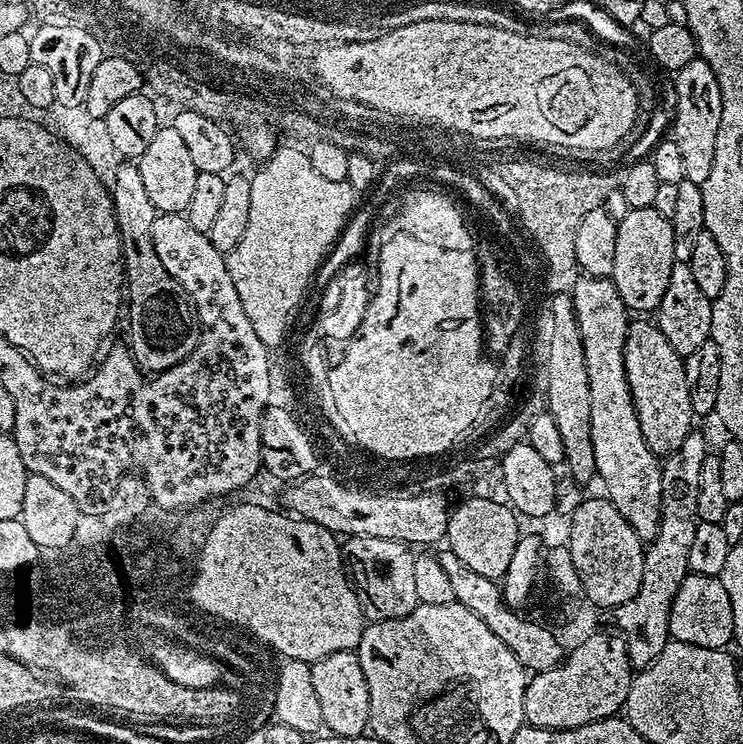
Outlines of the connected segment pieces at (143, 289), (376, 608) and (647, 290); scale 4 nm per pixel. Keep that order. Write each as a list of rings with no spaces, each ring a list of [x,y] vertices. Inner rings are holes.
[[[120,162],[116,173],[110,179],[112,209],[116,215],[116,225],[120,235],[120,259],[124,262],[124,279],[126,281],[126,320],[128,316],[127,347],[136,359],[136,367],[145,374],[157,374],[180,364],[198,346],[200,323],[196,317],[196,308],[186,290],[166,270],[162,258],[154,246],[154,222],[157,210],[154,202],[146,195],[146,186],[142,182],[140,165],[136,162]]]
[[[350,536],[342,544],[342,560],[365,617],[369,621],[393,620],[417,606],[414,587],[414,552],[403,540]]]
[[[654,207],[632,208],[626,218],[617,223],[616,229],[618,243],[614,249],[614,270],[610,278],[629,310],[636,314],[655,313],[662,302],[662,294],[666,294],[666,285],[670,283],[670,270],[678,262],[678,237],[672,221]]]

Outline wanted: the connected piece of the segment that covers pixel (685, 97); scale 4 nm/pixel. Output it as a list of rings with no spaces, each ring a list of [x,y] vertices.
[[[702,58],[692,60],[681,72],[675,73],[676,117],[672,120],[671,139],[678,142],[686,180],[698,185],[710,178],[714,152],[718,146],[718,126],[722,126],[722,90],[714,70]]]

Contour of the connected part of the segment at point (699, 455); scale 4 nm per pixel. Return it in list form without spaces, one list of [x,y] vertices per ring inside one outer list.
[[[699,430],[688,433],[686,442],[678,446],[662,460],[662,518],[658,526],[658,534],[647,541],[642,566],[642,586],[638,586],[638,594],[630,598],[630,602],[622,602],[622,606],[614,609],[615,627],[623,636],[628,650],[628,657],[633,669],[639,670],[650,666],[658,654],[669,642],[670,606],[674,606],[674,598],[682,586],[682,582],[690,575],[690,546],[694,543],[694,530],[700,523],[698,514],[698,481],[702,478],[702,462],[710,455],[710,448]]]

